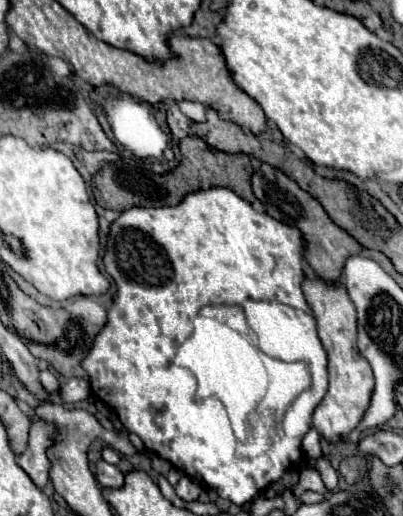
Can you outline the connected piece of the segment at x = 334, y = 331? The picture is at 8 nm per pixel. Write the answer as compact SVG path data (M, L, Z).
M307 278L303 282L303 292L305 292L307 304L311 306L315 314L321 344L329 356L329 390L323 402L315 408L313 428L327 442L337 444L345 436L349 436L357 428L357 424L363 420L371 402L375 382L373 382L369 362L361 356L357 348L357 314L343 286L329 286L321 278L317 280Z

